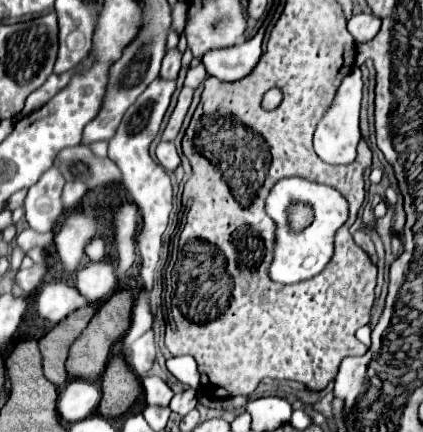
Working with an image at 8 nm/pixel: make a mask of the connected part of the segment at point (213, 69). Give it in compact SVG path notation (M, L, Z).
M259 30L251 40L245 40L237 46L215 48L203 56L203 66L207 74L221 78L223 82L235 82L253 70L261 56L261 42L263 30Z

